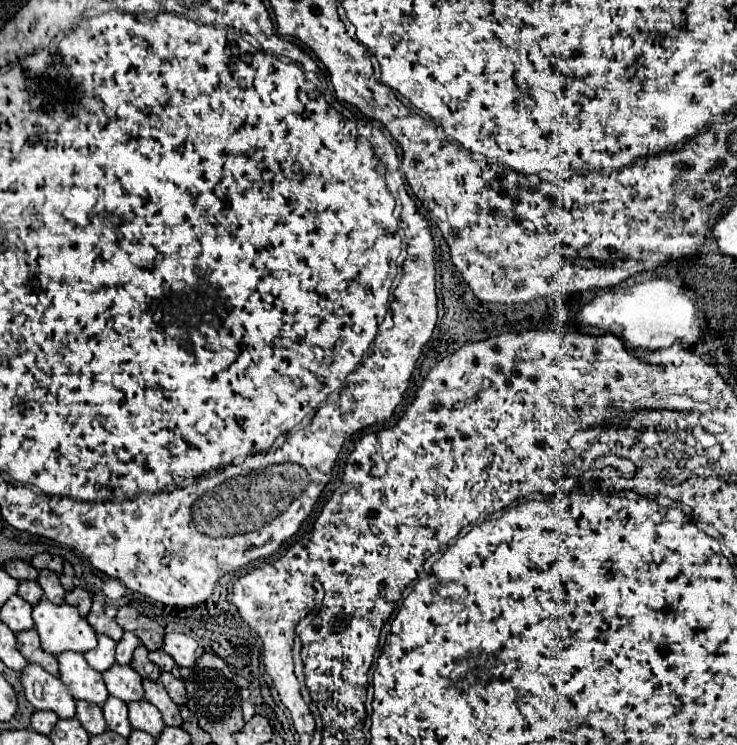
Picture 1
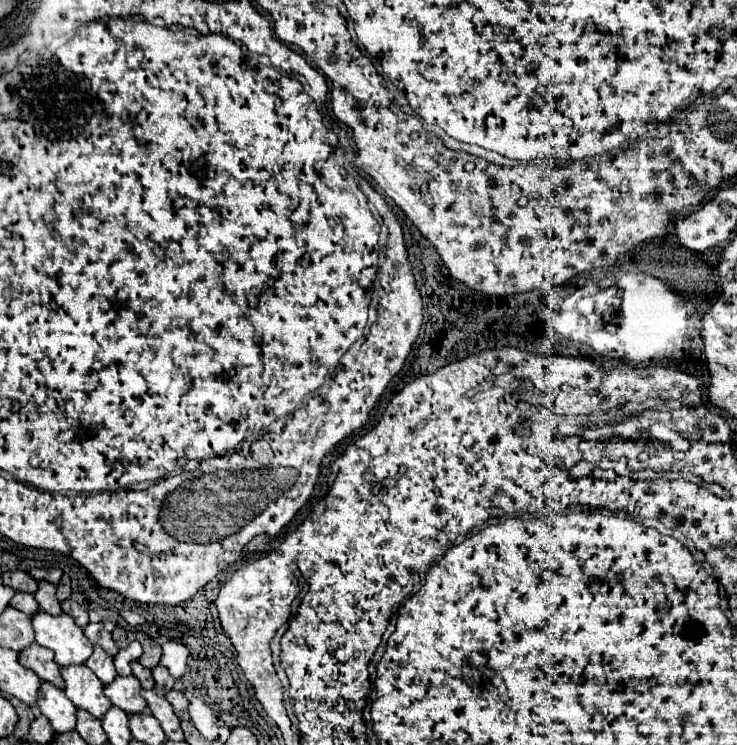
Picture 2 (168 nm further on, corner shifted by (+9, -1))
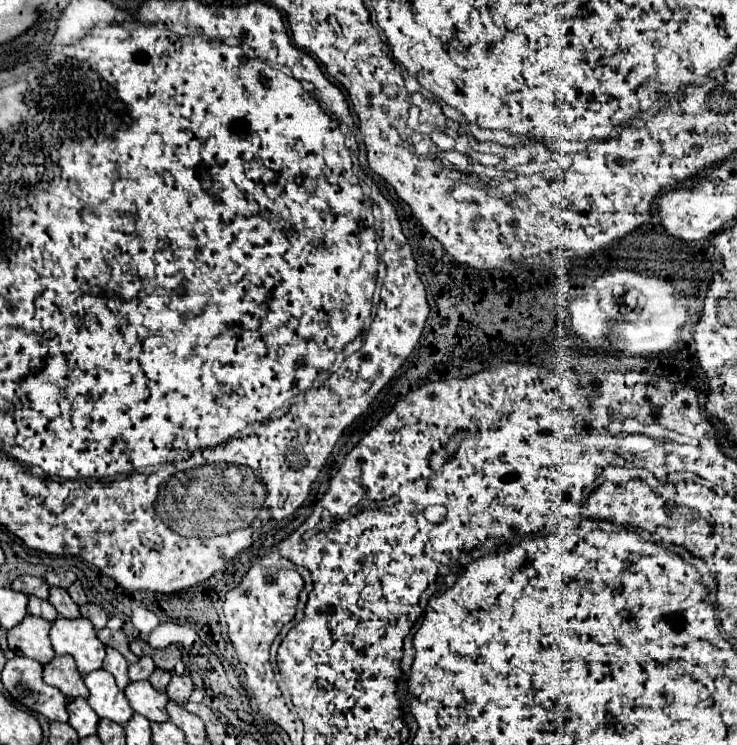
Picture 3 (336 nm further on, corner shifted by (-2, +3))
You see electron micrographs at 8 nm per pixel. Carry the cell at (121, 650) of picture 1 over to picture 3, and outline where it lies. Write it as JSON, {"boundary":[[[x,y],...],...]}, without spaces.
{"boundary":[[[141,657],[135,665],[129,665],[129,679],[131,681],[143,681],[149,679],[149,675],[155,671],[155,663],[151,657]]]}

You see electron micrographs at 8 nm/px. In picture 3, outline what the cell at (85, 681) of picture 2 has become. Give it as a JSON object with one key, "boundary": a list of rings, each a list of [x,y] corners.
{"boundary":[[[99,669],[83,677],[85,685],[89,689],[89,705],[95,709],[99,717],[111,719],[119,725],[125,725],[131,719],[131,713],[135,713],[125,697],[125,693],[115,685],[115,679],[111,673]]]}

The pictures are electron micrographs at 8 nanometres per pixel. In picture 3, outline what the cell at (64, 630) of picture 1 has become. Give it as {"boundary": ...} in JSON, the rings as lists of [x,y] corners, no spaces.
{"boundary":[[[63,619],[51,625],[51,643],[57,655],[71,655],[77,661],[81,675],[101,669],[105,659],[105,645],[99,643],[89,619]]]}

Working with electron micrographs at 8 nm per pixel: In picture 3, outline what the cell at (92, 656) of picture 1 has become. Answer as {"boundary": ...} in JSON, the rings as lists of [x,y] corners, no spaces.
{"boundary":[[[107,649],[107,657],[105,657],[105,661],[103,661],[103,669],[109,671],[109,673],[115,677],[115,681],[117,681],[117,685],[119,685],[121,689],[125,689],[125,687],[129,685],[127,667],[129,667],[129,663],[125,661],[123,655],[119,655],[119,651]]]}

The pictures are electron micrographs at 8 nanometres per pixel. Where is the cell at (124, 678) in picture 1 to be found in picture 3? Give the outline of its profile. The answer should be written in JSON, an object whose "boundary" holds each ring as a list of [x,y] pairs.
{"boundary":[[[149,681],[131,683],[125,689],[125,695],[127,695],[135,713],[139,713],[155,723],[169,721],[169,715],[165,709],[165,705],[169,703],[169,697],[165,693],[159,693],[157,689],[153,689]]]}

